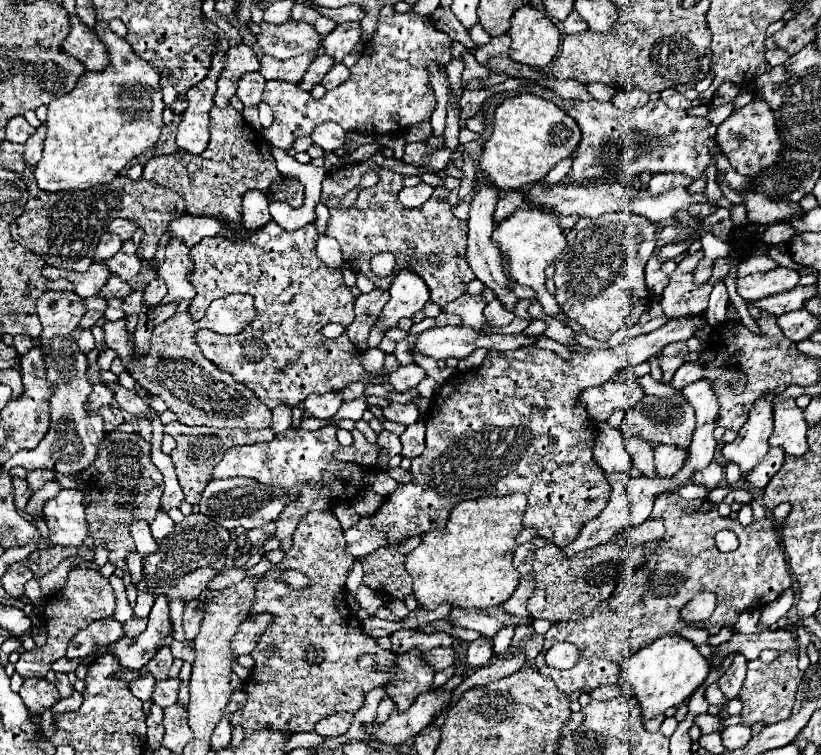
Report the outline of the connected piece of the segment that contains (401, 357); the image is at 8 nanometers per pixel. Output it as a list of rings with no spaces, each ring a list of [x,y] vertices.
[[[409,334],[407,338],[404,338],[403,340],[400,340],[396,344],[396,348],[393,352],[397,360],[400,362],[402,366],[407,366],[411,363],[413,363],[413,358],[409,354],[409,347],[411,344],[416,342],[419,334]]]

